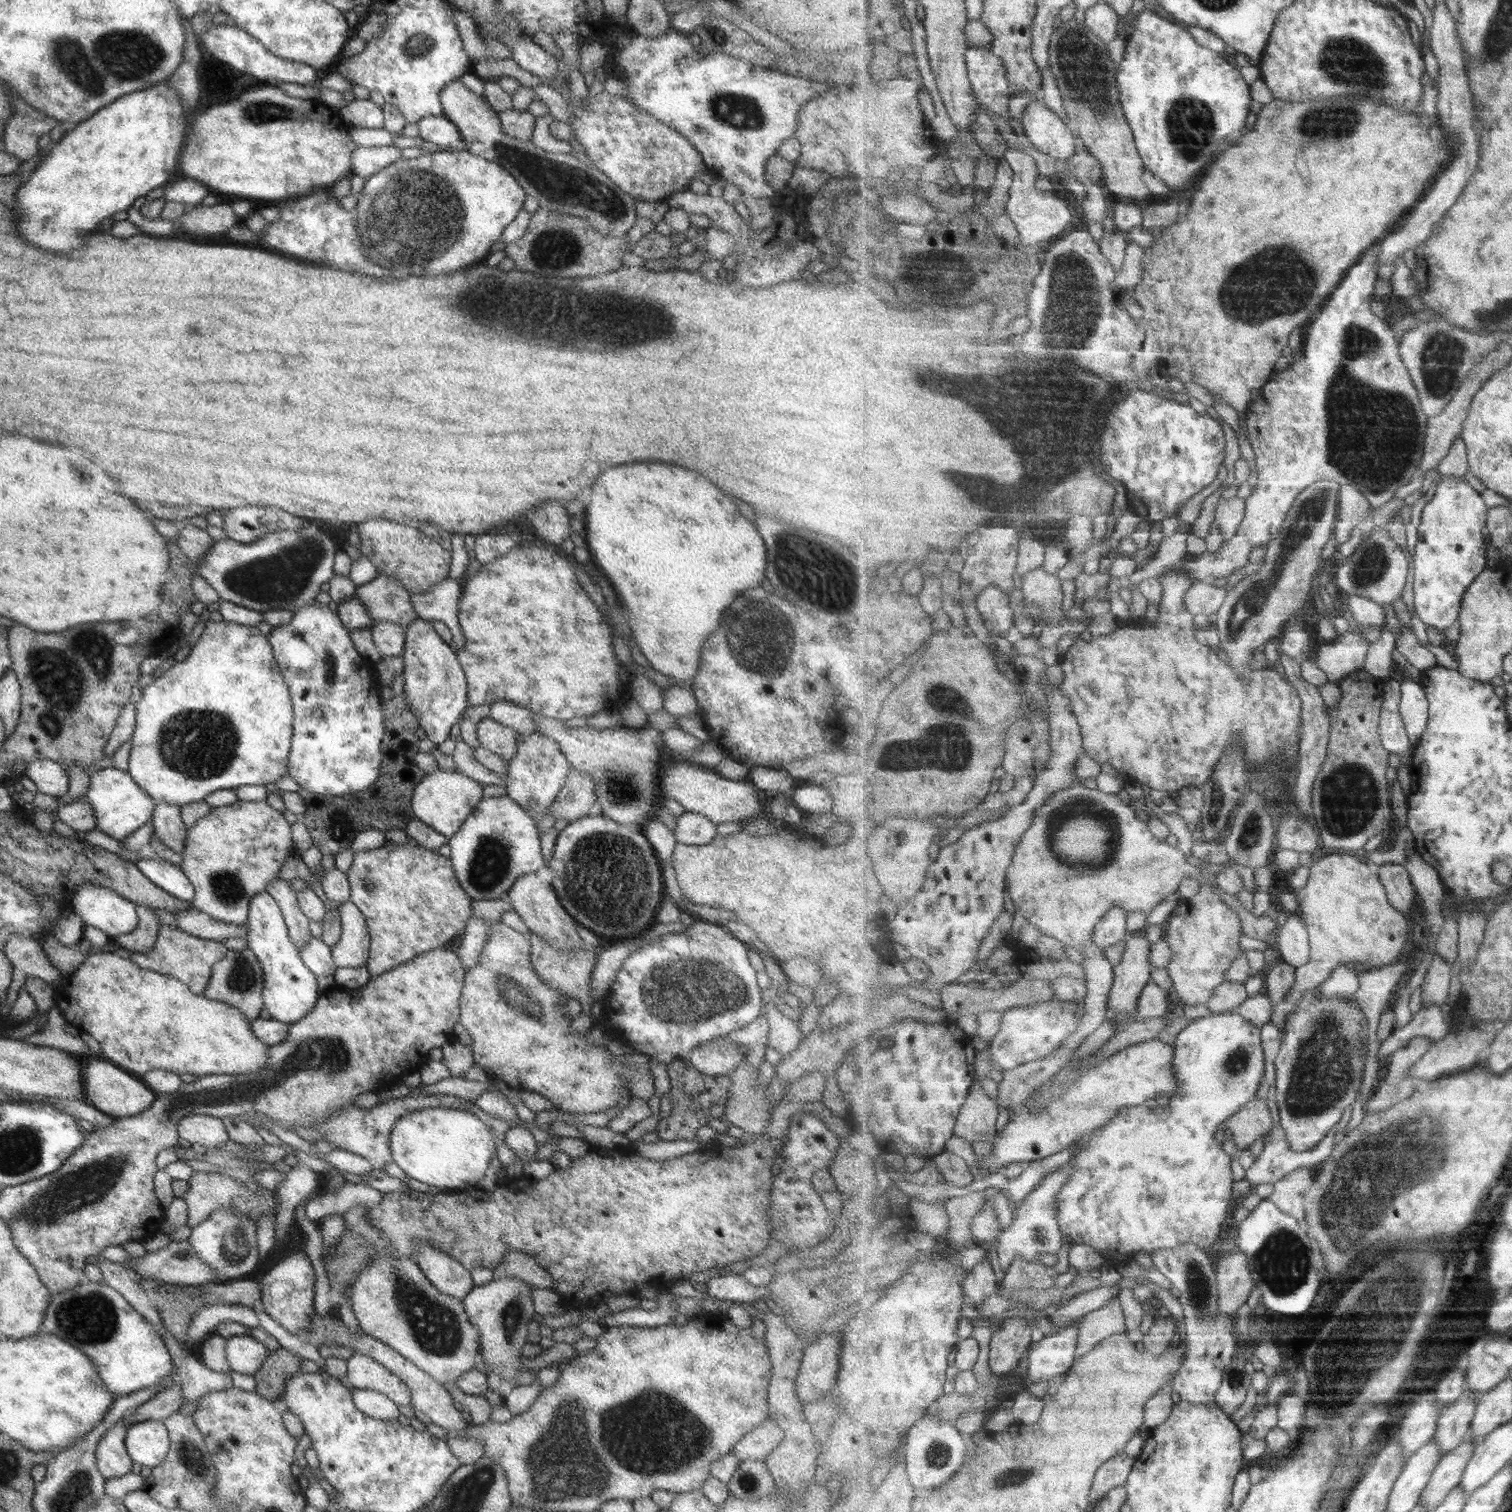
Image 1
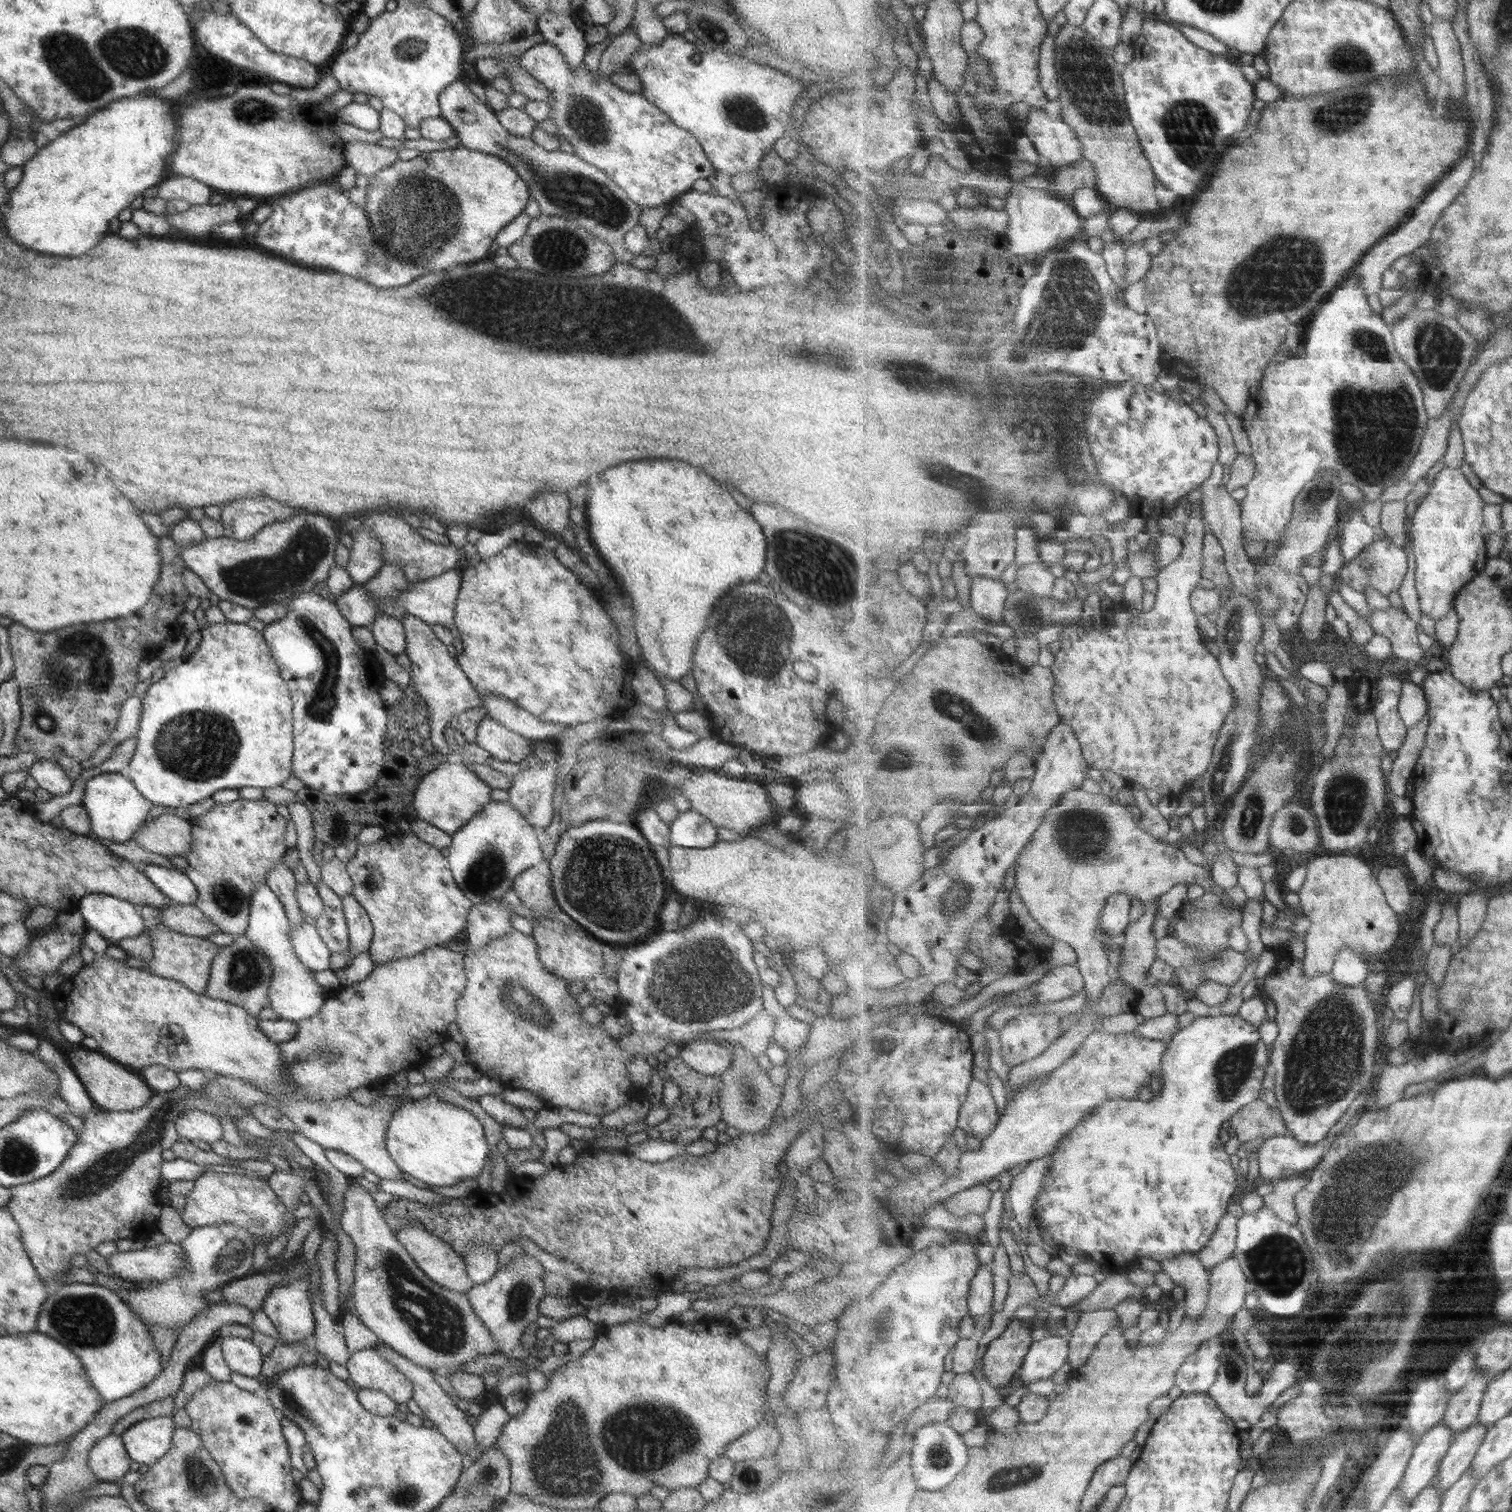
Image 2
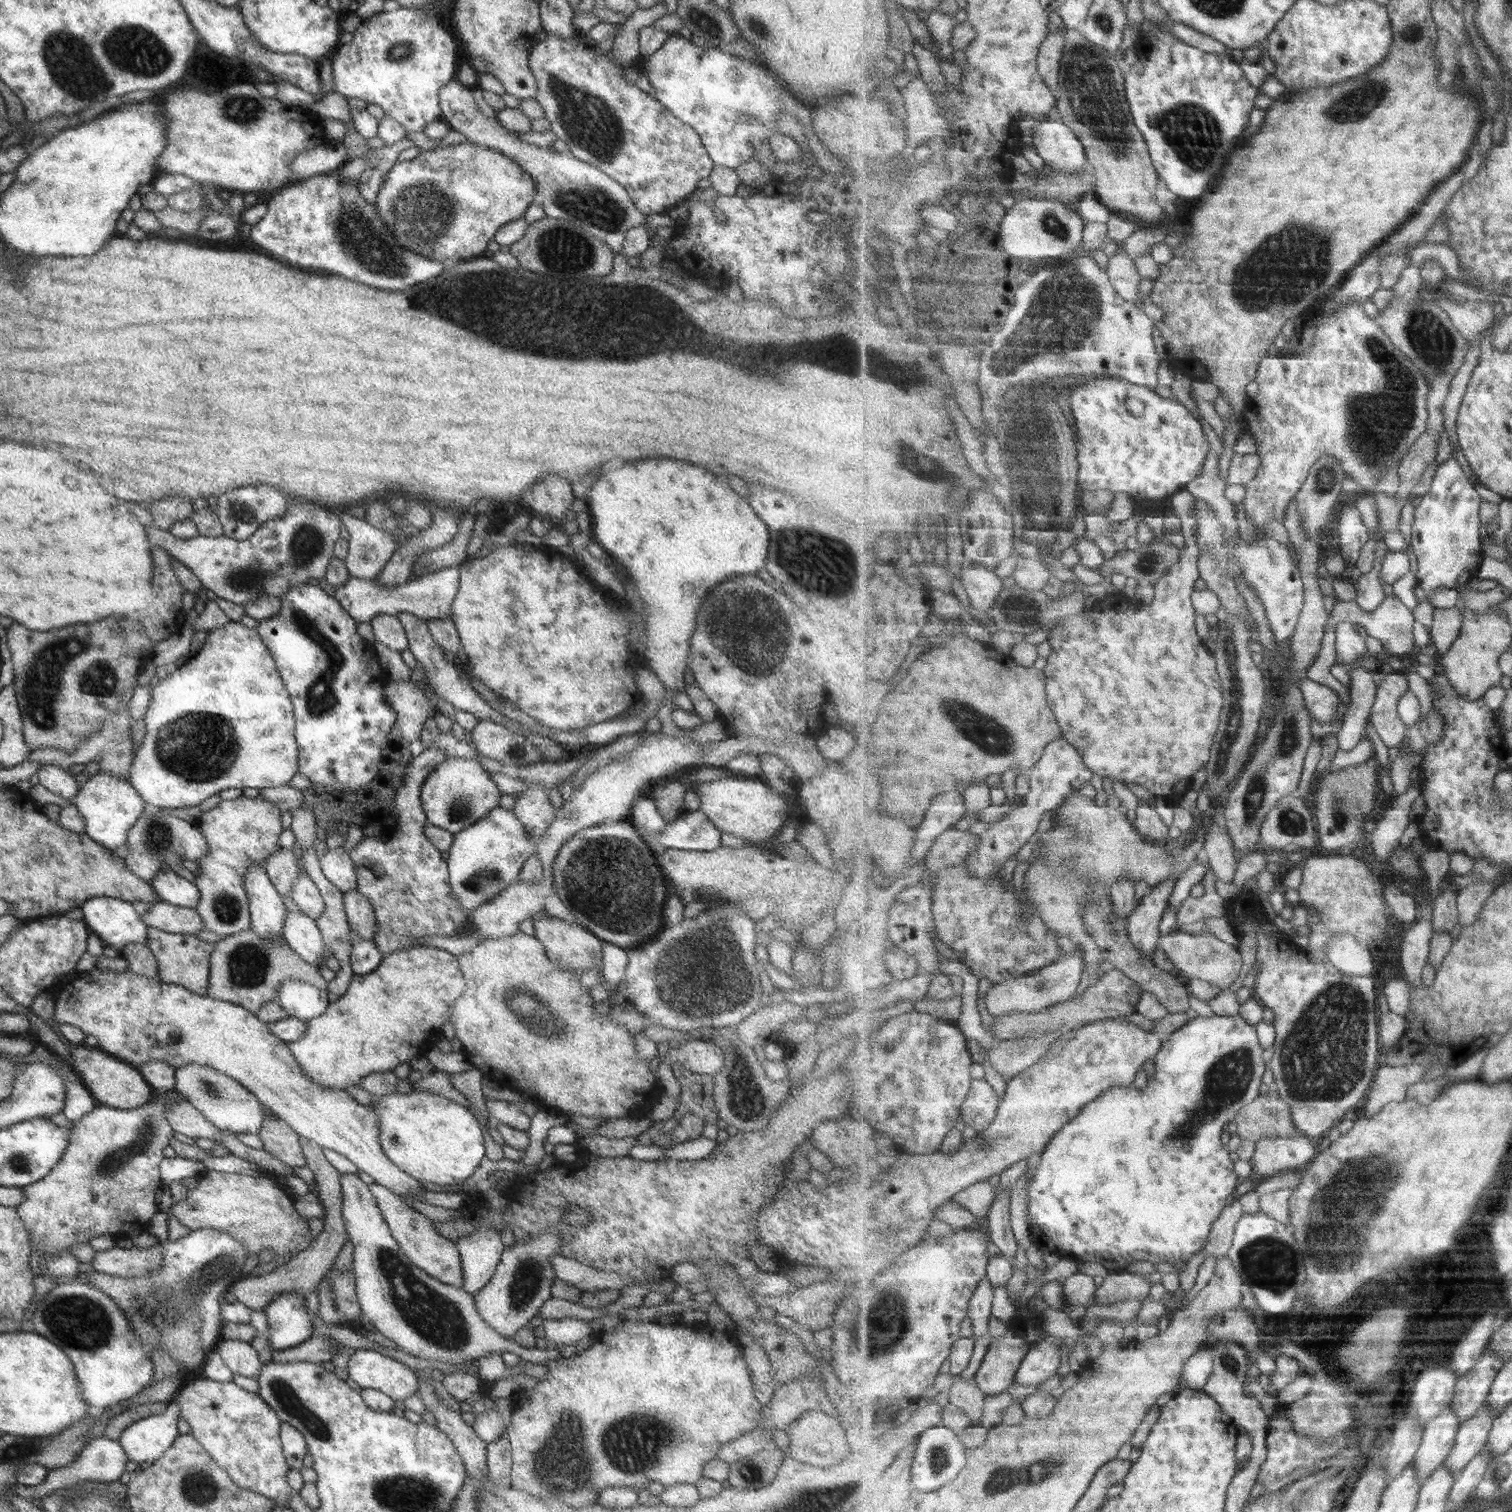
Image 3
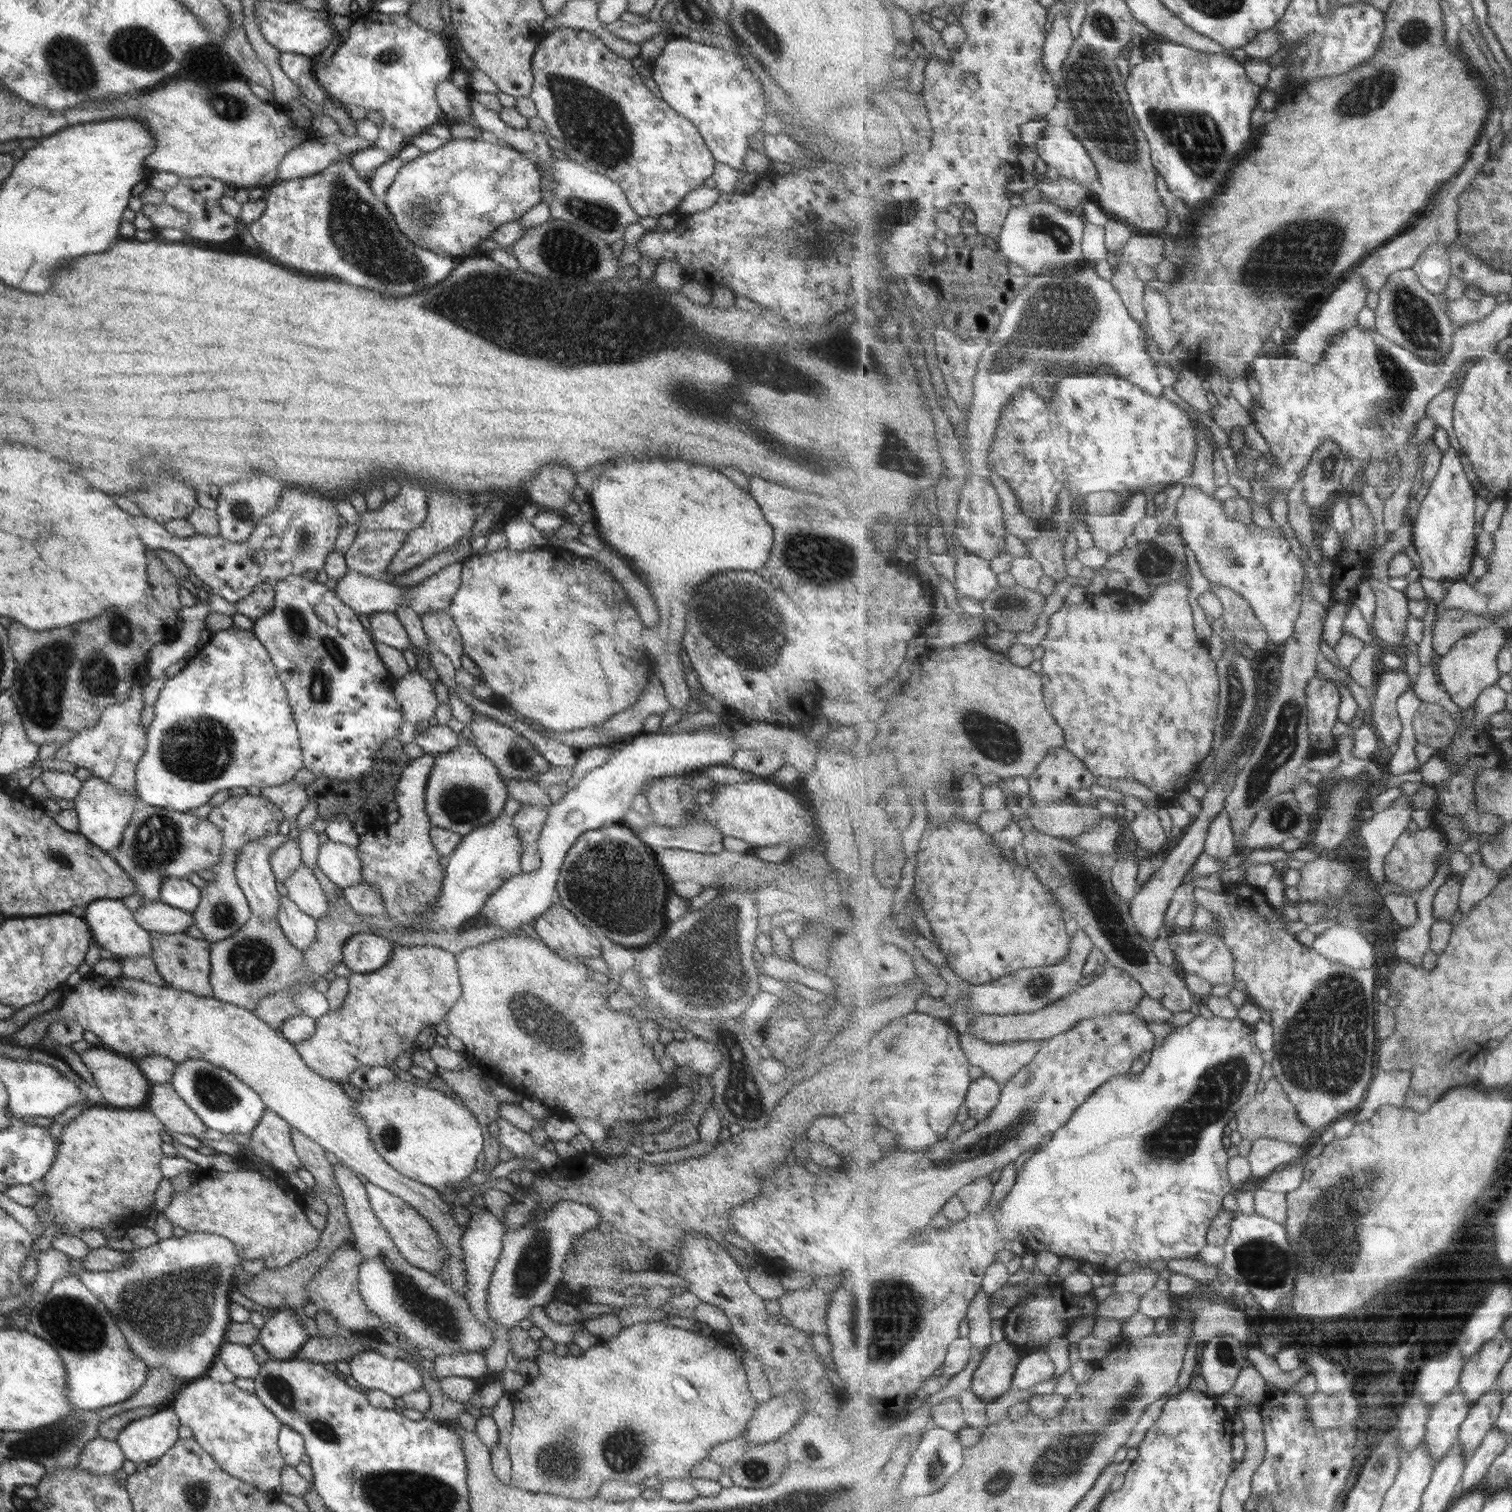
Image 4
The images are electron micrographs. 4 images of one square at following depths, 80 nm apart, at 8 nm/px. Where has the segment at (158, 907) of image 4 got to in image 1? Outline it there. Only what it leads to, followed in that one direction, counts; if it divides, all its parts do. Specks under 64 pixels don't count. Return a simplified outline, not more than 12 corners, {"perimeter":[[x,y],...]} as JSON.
{"perimeter":[[192,906],[175,912],[177,929],[220,942],[246,934],[246,922],[226,925]]}

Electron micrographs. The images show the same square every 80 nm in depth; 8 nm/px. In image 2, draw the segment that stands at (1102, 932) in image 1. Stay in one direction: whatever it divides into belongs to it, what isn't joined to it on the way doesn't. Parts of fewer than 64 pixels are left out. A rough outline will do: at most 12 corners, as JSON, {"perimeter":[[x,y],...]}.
{"perimeter":[[1112,896],[1100,916],[1100,926],[1110,934],[1125,934],[1132,896]]}

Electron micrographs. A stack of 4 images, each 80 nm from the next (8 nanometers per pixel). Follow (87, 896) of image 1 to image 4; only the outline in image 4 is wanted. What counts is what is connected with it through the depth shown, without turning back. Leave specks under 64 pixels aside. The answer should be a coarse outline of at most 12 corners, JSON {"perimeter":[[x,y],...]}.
{"perimeter":[[121,901],[83,907],[91,939],[113,959],[150,954],[148,932]]}

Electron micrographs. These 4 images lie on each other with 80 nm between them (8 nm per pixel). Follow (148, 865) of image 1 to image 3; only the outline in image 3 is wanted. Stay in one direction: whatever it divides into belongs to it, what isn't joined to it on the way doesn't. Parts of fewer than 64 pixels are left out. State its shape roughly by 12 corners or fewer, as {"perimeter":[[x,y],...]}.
{"perimeter":[[171,869],[158,870],[150,886],[158,900],[194,908],[197,887]]}

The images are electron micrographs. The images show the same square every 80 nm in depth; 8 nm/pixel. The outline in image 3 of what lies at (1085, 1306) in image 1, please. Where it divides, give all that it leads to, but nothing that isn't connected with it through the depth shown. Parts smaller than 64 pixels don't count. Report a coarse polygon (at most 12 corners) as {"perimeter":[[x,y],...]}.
{"perimeter":[[1110,1273],[1093,1303],[1145,1300],[1153,1293],[1146,1276]]}

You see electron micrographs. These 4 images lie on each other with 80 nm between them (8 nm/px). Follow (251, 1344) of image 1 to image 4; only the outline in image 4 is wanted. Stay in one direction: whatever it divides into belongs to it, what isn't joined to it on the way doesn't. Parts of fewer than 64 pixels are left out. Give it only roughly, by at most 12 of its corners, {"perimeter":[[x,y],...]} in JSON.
{"perimeter":[[223,1342],[216,1356],[237,1378],[257,1376],[246,1345]]}

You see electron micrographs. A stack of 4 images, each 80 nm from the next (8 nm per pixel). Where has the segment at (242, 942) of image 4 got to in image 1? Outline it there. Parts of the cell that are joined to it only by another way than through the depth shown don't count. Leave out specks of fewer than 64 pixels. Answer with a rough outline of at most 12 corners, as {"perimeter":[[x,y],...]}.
{"perimeter":[[246,947],[213,964],[202,996],[250,1022],[263,1008],[263,971]]}

